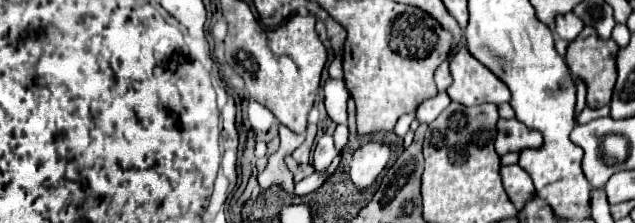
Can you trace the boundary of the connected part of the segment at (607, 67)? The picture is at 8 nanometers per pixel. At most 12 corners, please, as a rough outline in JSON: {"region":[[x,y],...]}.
{"region":[[586,26],[568,42],[566,64],[586,86],[586,106],[610,102],[614,40]]}

